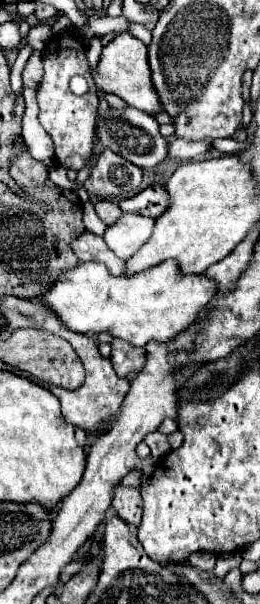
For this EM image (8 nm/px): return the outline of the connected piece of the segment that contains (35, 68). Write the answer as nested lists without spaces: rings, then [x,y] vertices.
[[[33,51],[33,55],[29,57],[29,61],[27,61],[25,69],[23,69],[23,85],[37,87],[41,77],[43,77],[43,53]]]

